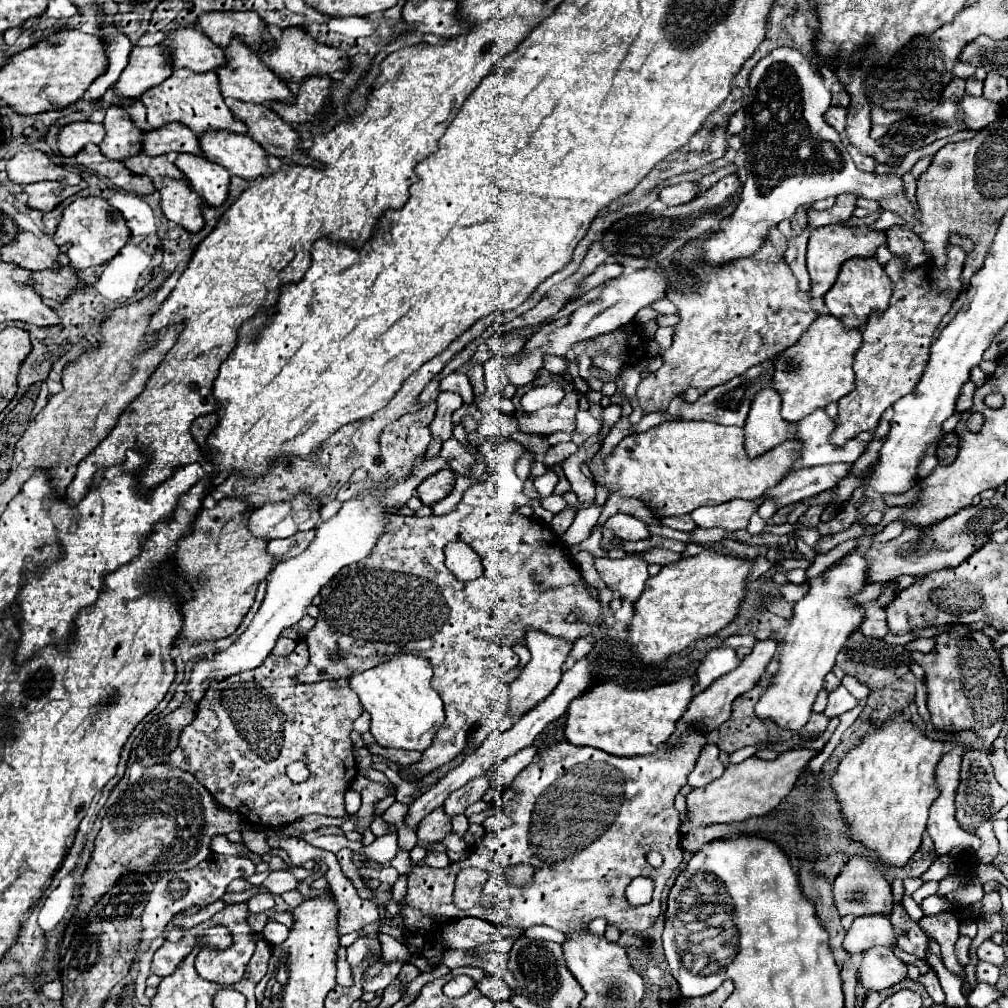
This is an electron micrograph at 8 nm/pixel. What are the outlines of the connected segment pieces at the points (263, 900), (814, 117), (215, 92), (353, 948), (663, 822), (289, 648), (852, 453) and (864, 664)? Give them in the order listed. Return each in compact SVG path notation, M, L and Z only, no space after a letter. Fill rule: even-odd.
M254 896L247 902L247 907L252 913L262 913L274 907L273 899L271 896Z
M775 48L775 50L773 50L771 54L767 54L761 62L755 64L755 68L753 68L751 74L749 74L749 96L745 98L745 118L747 118L747 124L745 124L745 150L747 150L745 174L747 174L747 178L745 178L745 182L743 182L741 202L739 202L739 206L735 208L735 212L733 212L727 220L723 220L721 226L719 226L719 230L713 232L711 236L707 236L707 238L703 240L703 244L701 244L701 248L703 248L703 260L705 260L711 268L725 266L725 264L729 264L729 262L733 262L733 260L737 260L737 258L749 258L751 254L755 254L755 252L763 246L763 242L765 242L767 236L769 236L769 230L775 228L781 220L789 220L789 218L797 212L797 208L801 208L801 206L811 206L813 202L823 200L823 198L827 198L827 196L839 196L839 194L843 194L843 192L853 192L853 194L859 194L861 198L879 200L879 198L891 196L891 194L905 194L903 182L901 182L899 176L879 176L879 174L867 174L867 172L857 170L857 166L853 164L851 156L847 154L847 148L845 148L843 142L841 142L839 132L837 132L835 128L831 128L831 126L823 120L823 114L825 114L825 110L827 110L829 106L831 106L831 92L825 88L823 76L813 68L813 64L811 64L799 50L795 50L795 48Z
M187 68L175 70L165 82L147 90L141 96L141 102L147 108L147 122L153 128L165 126L169 122L181 122L181 124L189 126L195 134L203 134L209 130L227 130L227 132L247 134L247 126L243 122L239 122L233 116L233 112L227 108L227 104L223 102L215 72L197 74L197 72L187 70Z
M357 938L349 948L347 948L347 962L351 968L355 968L367 954L381 954L381 944L379 940L371 940L371 938Z
M687 730L687 734L679 738L675 750L659 748L649 756L617 758L603 750L573 746L569 742L539 752L533 758L537 762L531 762L515 776L509 786L509 800L503 802L503 810L509 812L513 824L505 830L485 833L483 842L466 860L443 870L415 866L401 906L413 906L427 914L435 914L443 922L477 916L519 928L545 924L565 934L579 930L579 926L587 926L595 918L605 918L611 926L619 928L619 932L647 930L661 912L661 892L667 880L683 862L683 852L679 848L681 816L673 802L687 784L687 776L705 744L705 734ZM651 850L657 850L663 856L659 868L647 864L647 854ZM521 862L535 866L537 874L527 888L511 886L503 878L509 866ZM468 867L483 868L489 874L483 894L499 898L499 908L475 906L471 910L459 910L453 904L455 878L459 870ZM637 876L651 878L655 884L653 900L647 906L631 906L625 898L627 884Z
M279 638L279 642L277 642L275 648L273 648L273 654L275 654L275 656L287 656L287 654L291 654L291 652L295 650L295 646L297 646L295 640Z
M815 410L801 422L799 428L799 442L803 442L801 462L803 466L819 466L819 464L833 464L833 462L849 462L853 464L865 450L865 442L857 442L857 446L843 446L835 448L829 442L833 432L833 420L825 414L825 410Z
M855 630L855 634L851 634L847 640L847 646L843 646L843 650L837 654L837 666L845 674L851 674L859 682L867 684L869 690L879 690L905 676L909 672L909 664L913 664L913 658L905 646L891 646L885 640L865 636L861 630Z

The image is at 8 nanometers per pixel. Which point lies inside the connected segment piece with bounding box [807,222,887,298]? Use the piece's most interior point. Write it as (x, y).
(829, 246)

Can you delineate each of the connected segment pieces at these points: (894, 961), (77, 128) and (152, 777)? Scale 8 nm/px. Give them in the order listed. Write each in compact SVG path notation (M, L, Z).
M875 946L863 952L859 966L859 984L863 990L887 990L907 978L907 966L887 946Z
M73 122L67 124L59 134L59 150L63 156L75 156L87 144L101 144L105 138L103 124Z
M163 764L145 768L141 780L121 794L101 822L91 860L87 862L81 880L79 904L73 914L75 928L87 920L91 906L119 882L119 876L147 874L159 878L167 872L189 870L209 856L211 838L215 834L229 834L241 830L245 824L241 814L231 814L231 810L217 806L211 794L207 794L207 788L189 772L171 770Z

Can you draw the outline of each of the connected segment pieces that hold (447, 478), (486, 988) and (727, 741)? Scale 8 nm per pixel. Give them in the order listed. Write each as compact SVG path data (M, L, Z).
M443 468L443 470L431 474L427 480L423 480L417 488L417 494L423 504L431 506L431 504L443 500L445 496L449 496L453 486L455 486L455 472L451 468Z
M485 976L477 988L491 1000L509 1000L511 996L511 988L499 976Z
M763 678L759 680L759 684L745 692L743 696L739 696L735 702L733 702L733 714L727 722L723 722L723 726L719 726L719 742L717 746L731 754L743 746L749 746L751 744L751 732L769 732L769 728L765 728L765 724L761 724L757 718L755 718L755 712L753 712L753 706L757 702L757 698L763 694L763 690L767 688L769 680Z

